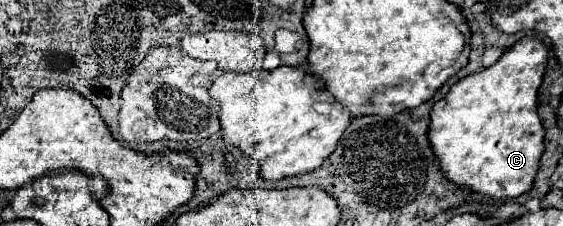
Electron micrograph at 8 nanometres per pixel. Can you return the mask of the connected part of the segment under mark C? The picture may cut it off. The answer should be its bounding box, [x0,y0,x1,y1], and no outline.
[427,37,547,201]

